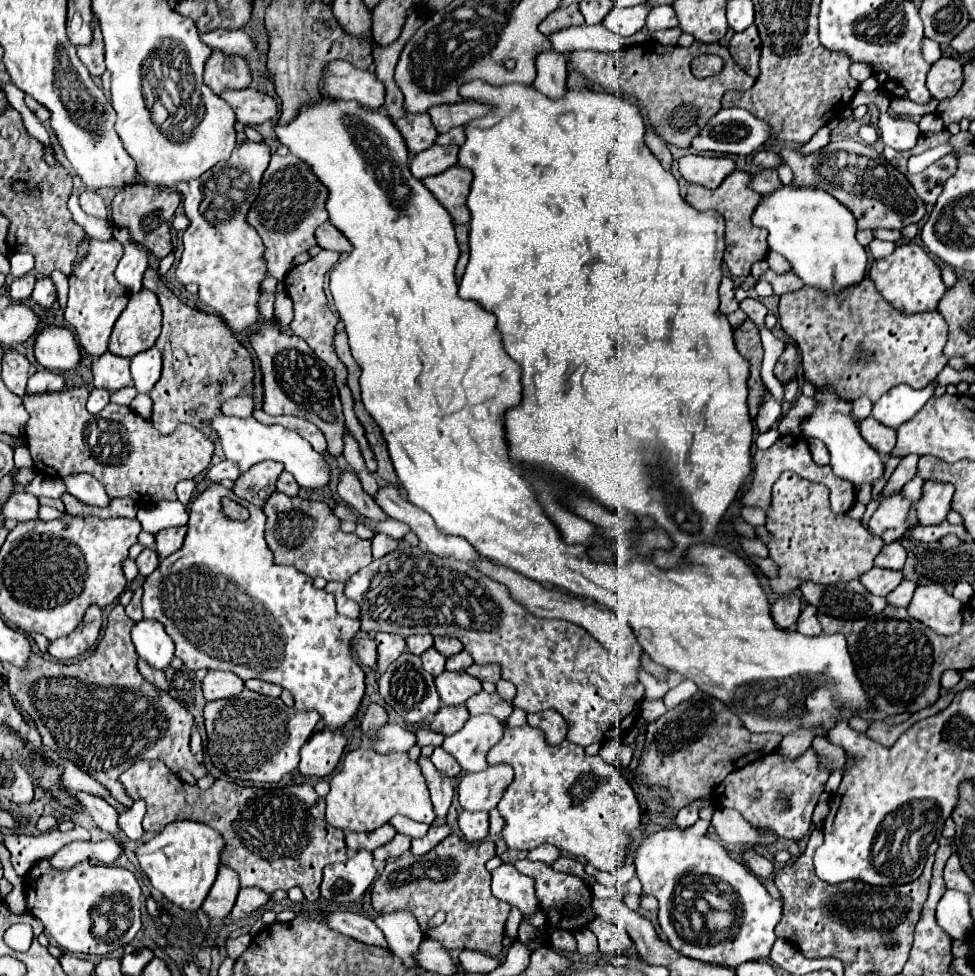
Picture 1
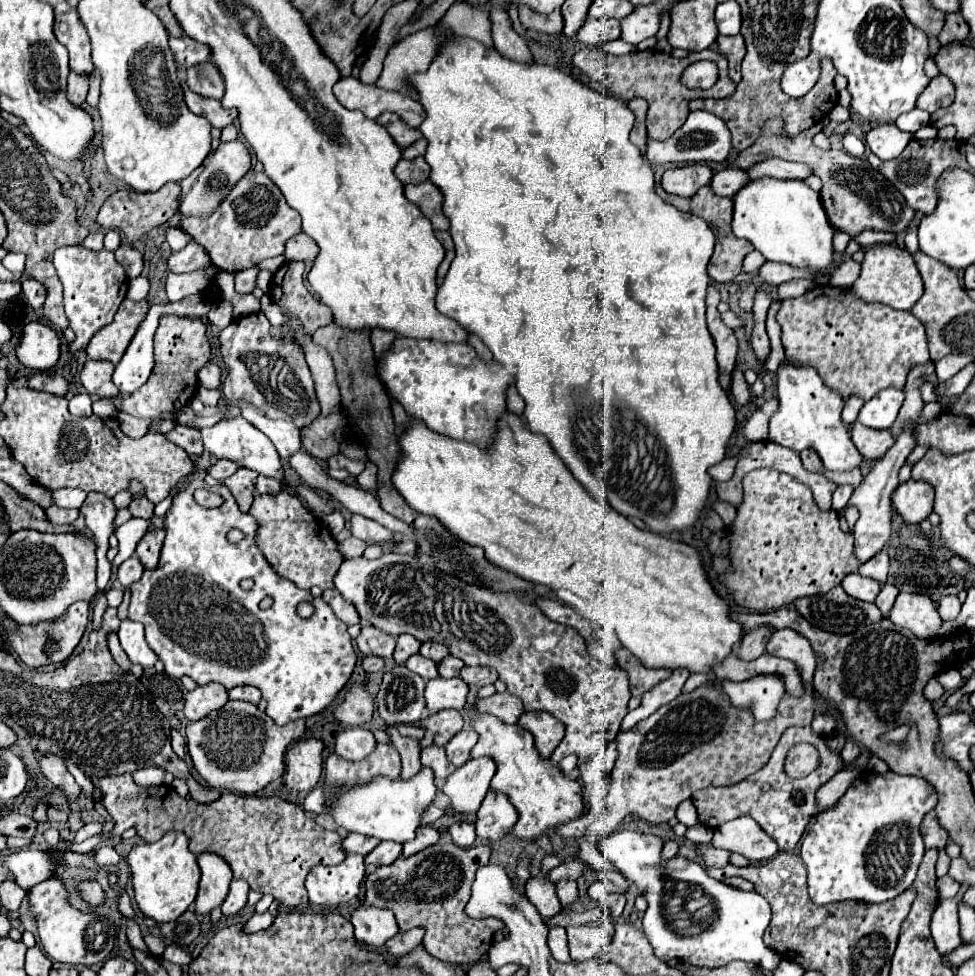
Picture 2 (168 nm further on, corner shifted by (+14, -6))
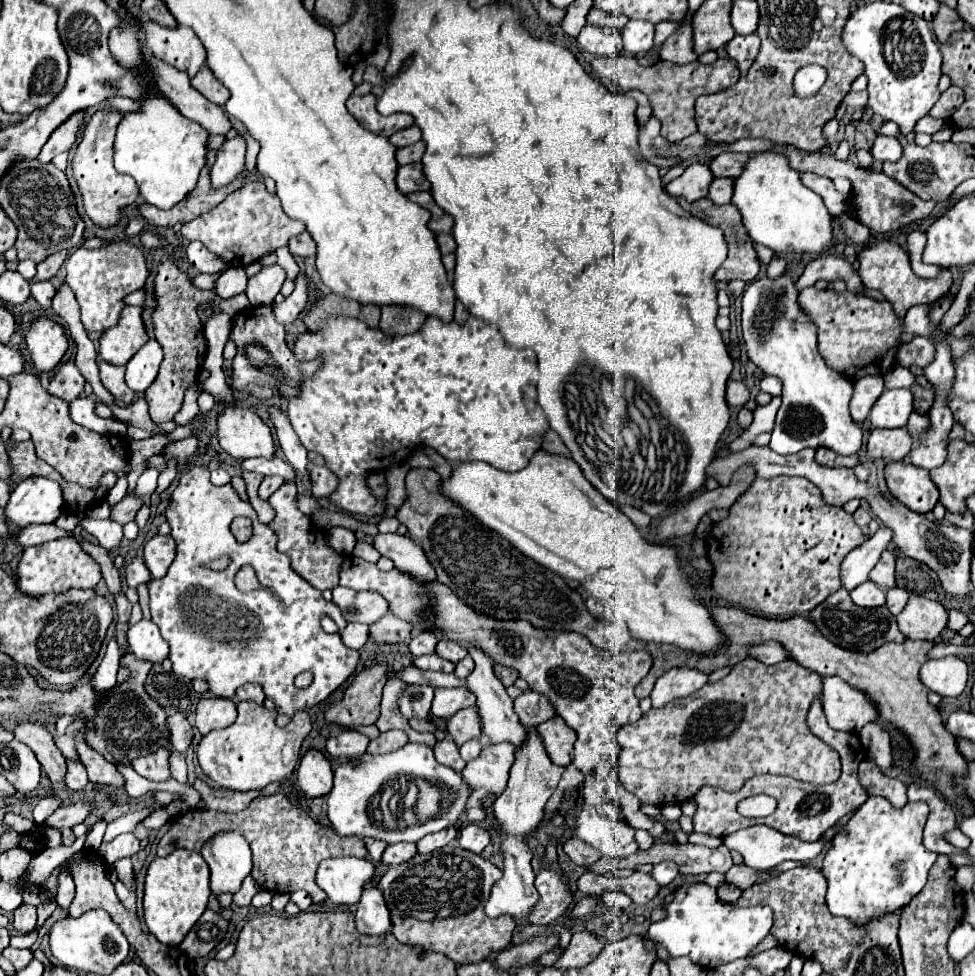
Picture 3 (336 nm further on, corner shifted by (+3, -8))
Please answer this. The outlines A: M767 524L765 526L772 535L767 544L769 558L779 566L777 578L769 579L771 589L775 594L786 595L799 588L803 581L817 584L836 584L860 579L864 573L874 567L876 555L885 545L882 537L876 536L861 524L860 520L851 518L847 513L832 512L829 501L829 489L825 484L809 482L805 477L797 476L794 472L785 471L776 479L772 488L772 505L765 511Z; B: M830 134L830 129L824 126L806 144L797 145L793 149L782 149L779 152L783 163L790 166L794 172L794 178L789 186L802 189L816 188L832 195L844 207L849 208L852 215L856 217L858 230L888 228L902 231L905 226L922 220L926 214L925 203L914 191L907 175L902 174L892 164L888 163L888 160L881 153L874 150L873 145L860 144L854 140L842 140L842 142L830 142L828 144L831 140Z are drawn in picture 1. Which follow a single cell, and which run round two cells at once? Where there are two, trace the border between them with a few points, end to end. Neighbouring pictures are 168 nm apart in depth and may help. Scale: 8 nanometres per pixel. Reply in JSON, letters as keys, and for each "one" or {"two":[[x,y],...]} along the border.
{"A":"one","B":{"two":[[828,144],[807,154],[800,153],[793,148]]}}

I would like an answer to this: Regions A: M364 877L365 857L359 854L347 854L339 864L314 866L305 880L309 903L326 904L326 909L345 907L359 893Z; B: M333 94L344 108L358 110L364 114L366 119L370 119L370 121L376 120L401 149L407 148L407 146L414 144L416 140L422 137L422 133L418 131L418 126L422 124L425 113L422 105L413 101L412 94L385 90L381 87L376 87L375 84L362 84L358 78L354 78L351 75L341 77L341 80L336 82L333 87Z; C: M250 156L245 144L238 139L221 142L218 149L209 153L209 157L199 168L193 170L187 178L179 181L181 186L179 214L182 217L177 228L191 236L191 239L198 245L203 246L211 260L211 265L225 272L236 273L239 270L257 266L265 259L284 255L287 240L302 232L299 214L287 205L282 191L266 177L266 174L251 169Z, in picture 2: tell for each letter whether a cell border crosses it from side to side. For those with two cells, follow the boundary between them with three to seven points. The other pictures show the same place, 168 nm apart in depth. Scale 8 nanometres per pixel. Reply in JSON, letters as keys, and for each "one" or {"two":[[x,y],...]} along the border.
{"A":"one","B":{"two":[[375,119],[382,112],[393,112],[408,125],[417,129]]},"C":{"two":[[250,168],[208,214],[205,216],[184,215],[182,217]]}}

